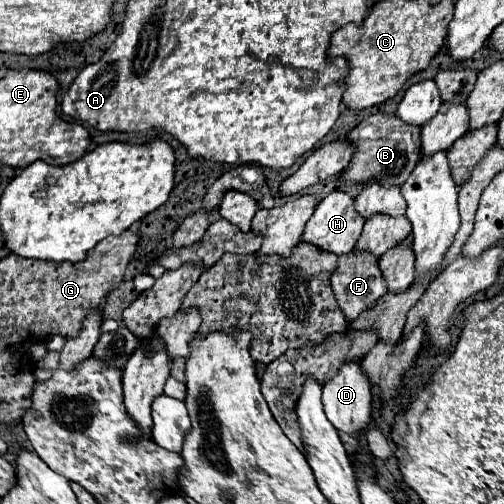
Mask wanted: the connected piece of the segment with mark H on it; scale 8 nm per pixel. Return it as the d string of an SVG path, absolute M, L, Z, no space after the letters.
M334 190L332 194L328 194L314 210L312 218L308 220L304 234L302 234L302 242L306 244L314 244L320 250L332 252L336 256L348 254L354 250L354 244L358 242L358 236L362 232L364 220L358 216L358 212L354 210L354 200L342 192L342 190Z

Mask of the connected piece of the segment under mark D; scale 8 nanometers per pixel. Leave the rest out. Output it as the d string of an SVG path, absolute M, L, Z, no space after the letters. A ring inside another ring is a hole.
M358 362L344 364L340 368L340 372L332 380L328 380L324 384L324 388L322 388L322 402L324 402L324 410L326 410L326 416L332 422L332 426L336 430L340 430L340 432L346 432L354 440L358 440L360 432L370 424L370 414L372 414L370 382L368 382L368 378L362 372Z

